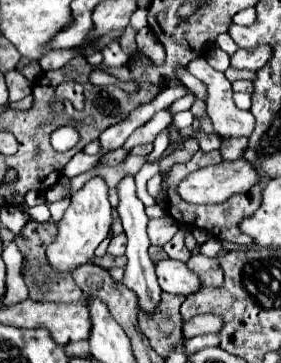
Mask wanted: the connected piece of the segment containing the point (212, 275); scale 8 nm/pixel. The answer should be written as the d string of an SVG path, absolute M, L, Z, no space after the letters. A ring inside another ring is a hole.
M193 254L187 262L199 278L203 278L203 286L221 286L223 284L223 270L215 258L207 258L203 254Z

